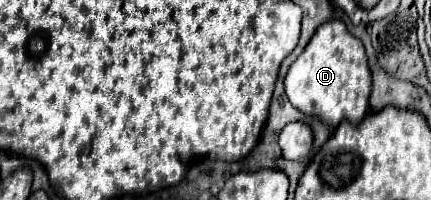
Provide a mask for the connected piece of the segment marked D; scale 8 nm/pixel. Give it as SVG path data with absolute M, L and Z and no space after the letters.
M332 19L322 23L322 27L318 27L318 31L312 35L302 55L292 63L284 85L288 99L296 109L318 117L330 127L338 127L342 119L360 123L360 119L366 117L370 79L372 77L362 41L354 37L342 21Z

